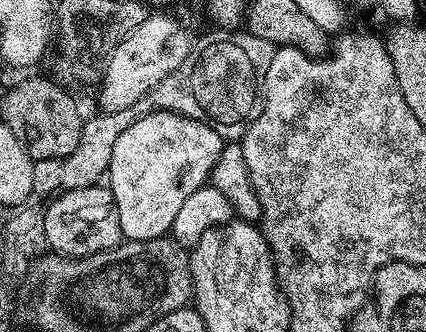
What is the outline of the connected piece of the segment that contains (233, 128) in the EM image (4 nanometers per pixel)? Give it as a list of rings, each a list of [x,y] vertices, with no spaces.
[[[214,29],[218,31],[212,31],[209,35],[204,35],[201,39],[197,38],[192,45],[191,53],[186,57],[186,61],[182,61],[182,65],[178,65],[178,69],[174,69],[174,73],[170,73],[170,77],[166,77],[156,88],[148,94],[142,101],[138,101],[138,105],[130,105],[130,109],[118,109],[117,111],[100,111],[96,113],[93,119],[90,117],[84,119],[84,128],[80,134],[80,140],[78,141],[78,149],[74,149],[74,153],[70,153],[66,157],[61,159],[37,159],[32,164],[34,169],[34,183],[36,184],[36,191],[52,191],[55,196],[64,194],[65,191],[73,191],[74,189],[86,189],[87,187],[95,187],[101,182],[108,174],[108,166],[112,160],[112,154],[114,153],[114,141],[118,141],[118,137],[121,133],[126,133],[126,129],[130,129],[130,125],[134,125],[134,121],[138,121],[143,118],[144,115],[149,115],[152,112],[172,112],[176,116],[180,116],[186,119],[193,119],[199,123],[205,123],[210,125],[210,129],[214,129],[218,132],[221,139],[225,141],[239,141],[244,138],[246,129],[251,125],[257,117],[260,116],[260,108],[262,106],[262,88],[264,85],[264,78],[266,77],[266,69],[270,69],[270,61],[274,61],[274,53],[277,46],[270,41],[262,40],[260,37],[252,36],[247,30],[240,29],[240,31],[220,31],[224,29]]]

